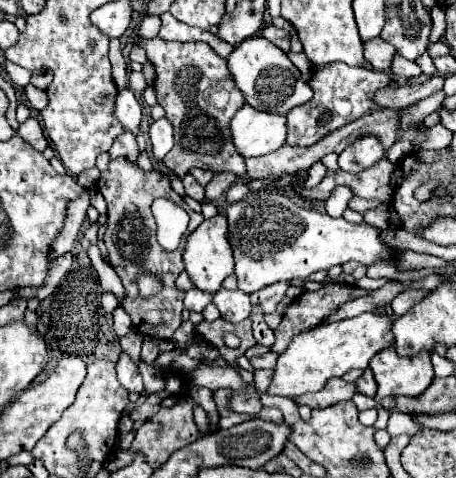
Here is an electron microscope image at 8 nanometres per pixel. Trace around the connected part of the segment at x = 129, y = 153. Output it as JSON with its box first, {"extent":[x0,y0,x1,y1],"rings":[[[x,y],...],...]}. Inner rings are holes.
{"extent":[109,131,139,165],"rings":[[[125,131],[123,137],[119,135],[117,141],[113,143],[113,147],[109,149],[109,157],[111,159],[125,157],[127,161],[133,161],[133,165],[137,165],[137,155],[139,155],[139,147],[137,147],[137,141],[131,135],[131,131]]]}

